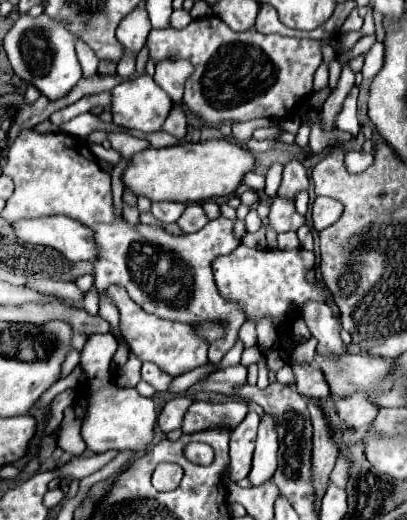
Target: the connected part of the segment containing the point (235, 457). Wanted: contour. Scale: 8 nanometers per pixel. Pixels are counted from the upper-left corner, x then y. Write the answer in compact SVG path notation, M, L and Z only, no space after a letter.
M250 410L230 434L230 476L234 482L246 478L252 468L252 452L258 424L260 416L254 410Z

